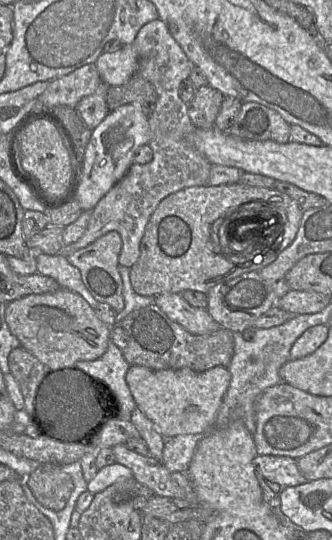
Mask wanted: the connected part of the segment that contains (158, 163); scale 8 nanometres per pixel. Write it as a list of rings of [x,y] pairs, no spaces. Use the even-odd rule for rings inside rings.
[[[156,19],[156,20],[153,20],[149,23],[147,23],[147,24],[145,24],[139,30],[139,32],[136,36],[136,39],[134,40],[133,46],[134,46],[134,48],[137,52],[137,55],[138,55],[138,68],[137,68],[137,73],[136,74],[140,75],[144,79],[148,80],[154,86],[155,91],[157,93],[157,101],[156,101],[153,109],[149,112],[149,127],[150,127],[149,145],[150,145],[150,147],[152,148],[152,151],[153,151],[153,159],[151,160],[151,162],[145,163],[145,164],[132,164],[131,167],[129,168],[129,170],[127,171],[127,173],[105,194],[104,197],[101,198],[101,200],[93,208],[92,215],[90,217],[88,226],[87,226],[84,234],[82,235],[82,237],[78,241],[76,241],[75,243],[72,243],[72,244],[69,244],[69,245],[64,245],[63,249],[61,249],[61,252],[60,252],[61,255],[64,255],[65,257],[67,257],[71,253],[73,253],[77,250],[80,250],[82,248],[85,248],[89,244],[95,242],[101,236],[103,236],[103,235],[105,235],[105,234],[107,234],[111,231],[116,231],[120,234],[121,239],[122,239],[122,248],[121,248],[119,258],[118,258],[119,265],[129,267],[129,268],[131,268],[139,259],[141,240],[142,240],[143,235],[145,233],[147,223],[149,222],[149,219],[150,219],[151,215],[154,213],[154,211],[158,207],[159,203],[164,198],[169,196],[170,194],[173,194],[173,193],[175,193],[177,191],[180,191],[184,188],[193,187],[193,186],[208,185],[208,179],[209,179],[210,170],[211,170],[211,167],[212,167],[212,164],[200,152],[198,152],[191,144],[189,144],[187,142],[187,136],[189,134],[191,134],[192,132],[194,132],[195,129],[197,129],[197,127],[195,127],[195,125],[192,123],[192,121],[189,118],[188,104],[183,102],[180,98],[180,95],[179,95],[179,89],[180,89],[181,83],[184,80],[189,78],[191,72],[195,68],[195,65],[187,57],[187,55],[183,51],[182,47],[178,44],[178,42],[174,39],[174,37],[172,36],[172,34],[169,31],[167,25],[160,19]]]

